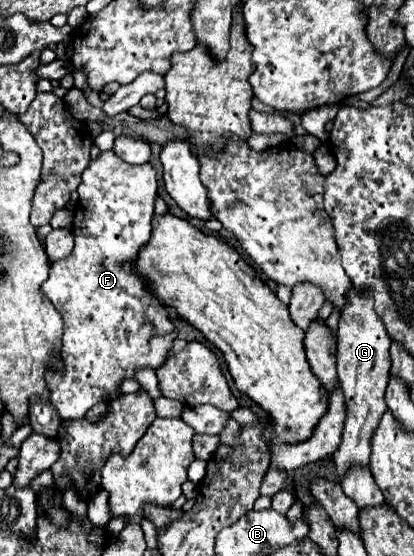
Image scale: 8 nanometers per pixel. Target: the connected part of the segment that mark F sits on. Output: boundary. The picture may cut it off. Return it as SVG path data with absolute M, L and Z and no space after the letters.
M112 151L100 153L90 161L78 185L80 201L74 215L74 251L58 261L52 261L50 277L42 283L42 293L52 301L62 315L66 329L62 337L64 375L48 379L50 403L62 419L82 419L88 409L103 402L110 402L122 395L120 385L126 379L136 379L138 369L158 369L174 347L178 331L170 321L168 307L148 287L148 281L138 273L136 261L144 243L152 235L154 201L158 197L158 181L152 165L128 165Z

